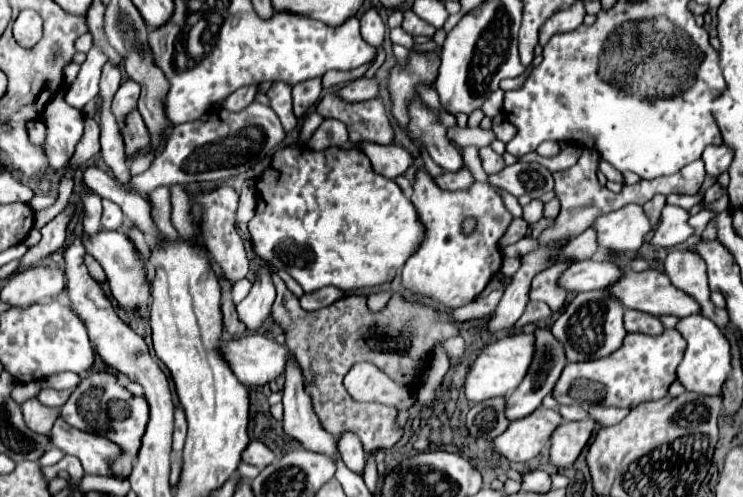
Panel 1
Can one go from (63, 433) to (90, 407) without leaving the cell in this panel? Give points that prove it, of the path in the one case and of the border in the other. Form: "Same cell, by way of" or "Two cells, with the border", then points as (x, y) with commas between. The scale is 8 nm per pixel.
Two cells, with the border (59, 414), (71, 426), (79, 430), (85, 430), (85, 432), (101, 435), (112, 442)

